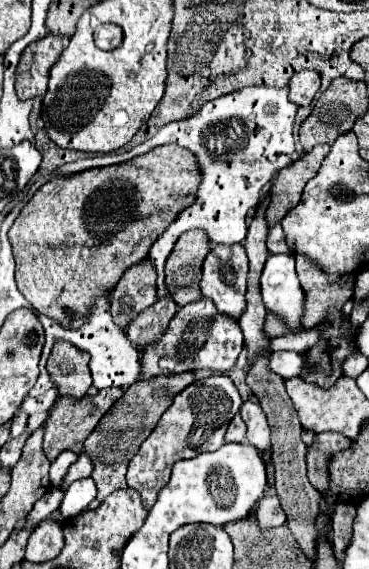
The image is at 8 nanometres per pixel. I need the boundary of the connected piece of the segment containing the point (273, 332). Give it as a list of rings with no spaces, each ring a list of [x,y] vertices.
[[[267,314],[267,334],[271,338],[287,334],[287,330],[283,330],[283,322],[279,322],[279,318],[275,318],[275,314]]]

